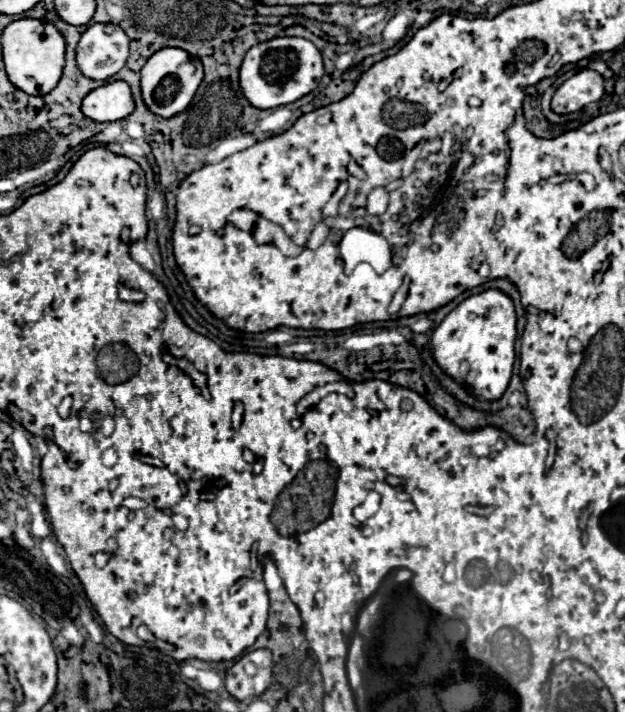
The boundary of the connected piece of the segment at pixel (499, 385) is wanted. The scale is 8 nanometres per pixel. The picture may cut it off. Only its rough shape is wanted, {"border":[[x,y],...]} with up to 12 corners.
{"border":[[498,289],[470,295],[434,329],[448,375],[500,399],[512,375],[516,313]]}

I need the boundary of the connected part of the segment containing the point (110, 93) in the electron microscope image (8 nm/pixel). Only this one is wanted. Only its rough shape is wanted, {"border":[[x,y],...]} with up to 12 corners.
{"border":[[124,81],[104,83],[82,101],[94,121],[118,121],[132,111]]}

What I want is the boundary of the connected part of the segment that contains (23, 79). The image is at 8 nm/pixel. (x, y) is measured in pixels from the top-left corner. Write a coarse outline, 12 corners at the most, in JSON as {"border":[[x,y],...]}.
{"border":[[44,19],[2,33],[8,79],[28,95],[58,85],[66,39]]}

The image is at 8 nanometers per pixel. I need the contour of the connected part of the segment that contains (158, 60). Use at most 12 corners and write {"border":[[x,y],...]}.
{"border":[[164,47],[140,71],[150,111],[172,117],[190,105],[202,63]]}

